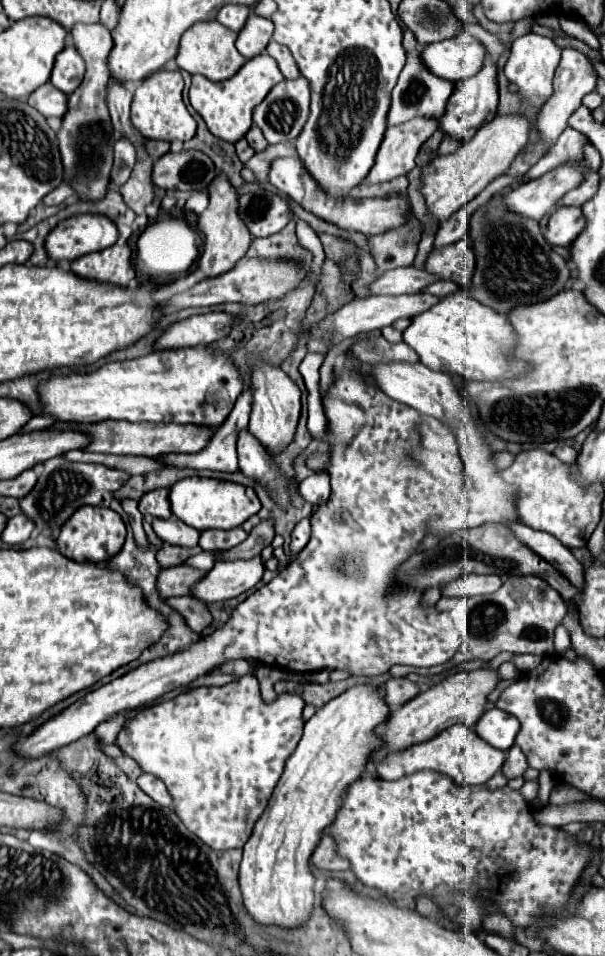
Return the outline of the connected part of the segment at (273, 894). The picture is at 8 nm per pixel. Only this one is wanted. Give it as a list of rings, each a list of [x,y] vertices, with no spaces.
[[[357,685],[325,703],[305,723],[305,733],[295,753],[287,759],[273,797],[243,847],[239,885],[253,921],[283,929],[297,929],[309,923],[315,901],[311,855],[321,841],[321,833],[333,823],[337,809],[343,807],[345,791],[363,775],[369,751],[379,747],[373,729],[387,715],[389,707],[383,703],[379,689]]]

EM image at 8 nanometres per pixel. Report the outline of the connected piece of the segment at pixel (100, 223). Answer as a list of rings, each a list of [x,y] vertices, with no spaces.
[[[73,215],[61,221],[45,239],[47,255],[53,261],[77,259],[115,245],[119,239],[117,225],[105,215]]]

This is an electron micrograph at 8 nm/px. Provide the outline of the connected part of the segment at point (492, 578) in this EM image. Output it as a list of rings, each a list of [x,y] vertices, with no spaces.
[[[463,575],[461,579],[445,585],[441,589],[443,597],[471,597],[471,595],[487,595],[501,587],[501,579],[497,575]]]

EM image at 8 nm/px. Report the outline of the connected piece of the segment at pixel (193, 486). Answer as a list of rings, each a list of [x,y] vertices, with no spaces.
[[[197,475],[177,481],[169,489],[169,501],[171,501],[173,515],[199,531],[205,531],[205,529],[225,529],[227,531],[227,529],[239,527],[251,515],[257,515],[261,509],[261,501],[255,495],[253,487],[245,487],[245,485],[231,483],[231,481],[197,477]]]

